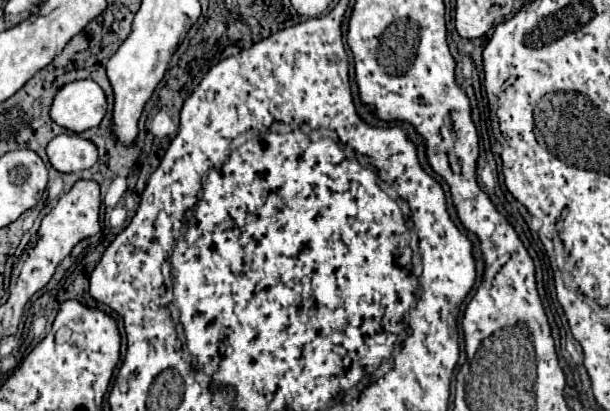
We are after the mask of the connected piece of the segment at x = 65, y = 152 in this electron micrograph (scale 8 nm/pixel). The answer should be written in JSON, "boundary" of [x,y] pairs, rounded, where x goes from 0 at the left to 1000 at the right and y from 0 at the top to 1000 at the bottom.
{"boundary":[[[102,324],[89,333],[75,367],[82,401],[98,421],[125,421],[148,411],[161,387],[157,353],[121,324]]]}

